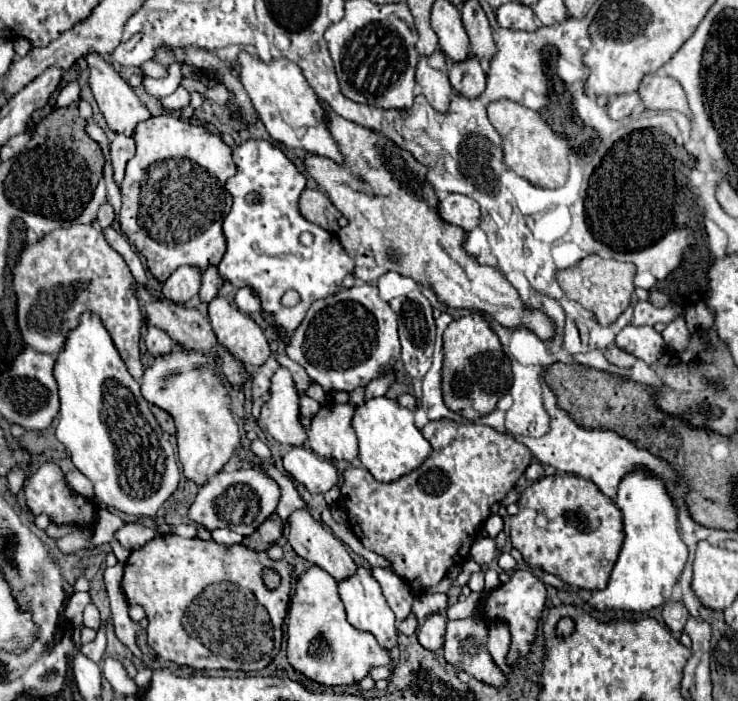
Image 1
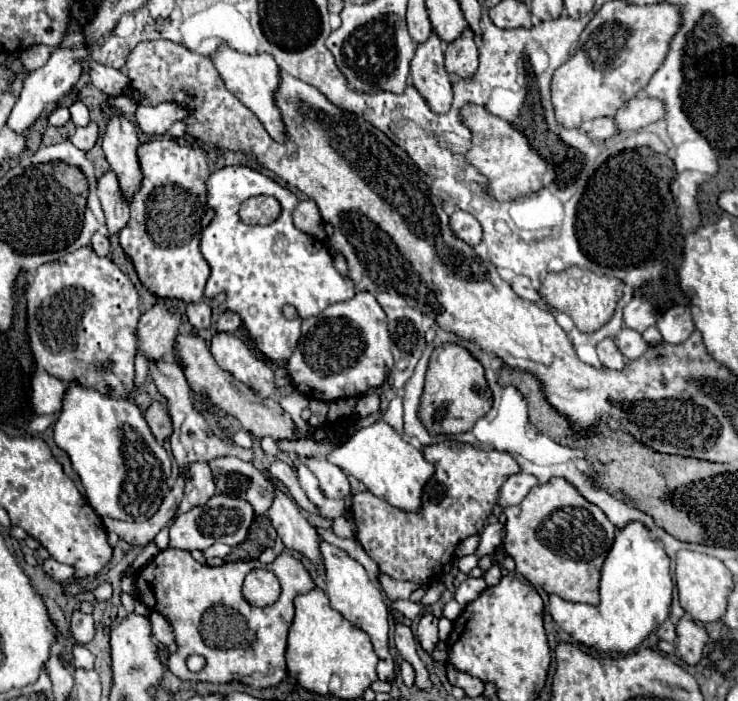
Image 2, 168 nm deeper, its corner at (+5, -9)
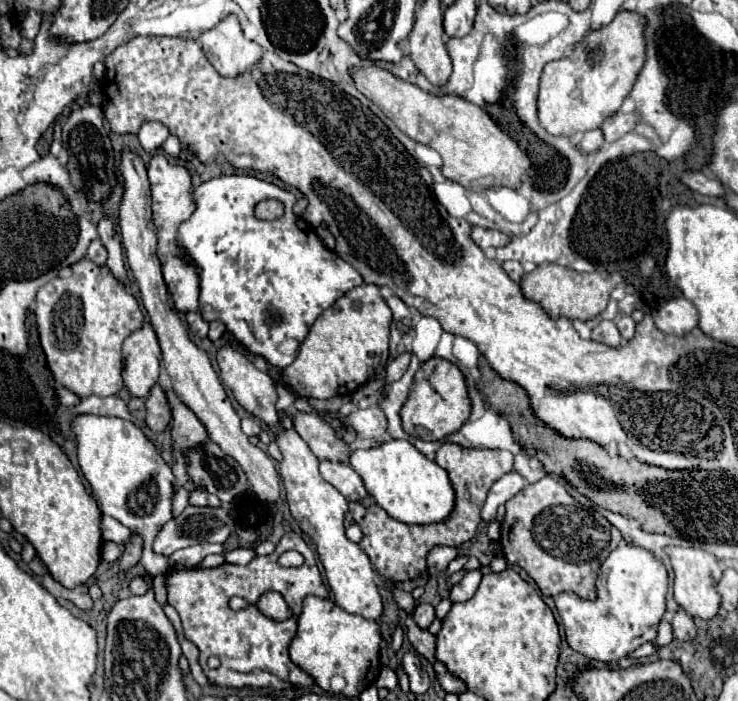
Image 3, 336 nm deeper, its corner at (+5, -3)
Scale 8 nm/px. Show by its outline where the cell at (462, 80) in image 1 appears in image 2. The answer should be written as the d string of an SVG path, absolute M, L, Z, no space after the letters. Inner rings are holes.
M465 30L461 38L451 42L445 52L445 70L449 76L457 76L461 80L473 78L477 72L477 46L473 40L473 32Z

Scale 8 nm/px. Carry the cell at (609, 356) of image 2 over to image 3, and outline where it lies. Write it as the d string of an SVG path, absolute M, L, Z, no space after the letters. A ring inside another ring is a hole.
M601 320L599 326L595 326L591 332L591 340L603 342L607 346L619 346L621 344L619 330L617 330L615 322L611 322L611 320Z

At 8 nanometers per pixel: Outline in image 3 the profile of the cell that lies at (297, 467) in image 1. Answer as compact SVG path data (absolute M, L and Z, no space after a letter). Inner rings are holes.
M321 462L321 476L325 482L335 486L349 502L361 502L365 496L369 496L359 474L349 464Z

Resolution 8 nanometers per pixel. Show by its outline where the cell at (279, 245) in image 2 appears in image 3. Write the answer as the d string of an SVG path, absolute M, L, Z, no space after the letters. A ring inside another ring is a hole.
M243 174L219 176L197 186L193 202L193 214L179 226L177 246L183 250L183 258L199 272L199 312L203 320L223 322L227 332L251 354L263 356L271 366L283 370L297 358L297 348L317 316L331 308L345 292L363 284L361 274L329 250L311 224L293 214L295 196L271 182ZM269 198L283 202L283 216L271 222L255 218L255 206Z

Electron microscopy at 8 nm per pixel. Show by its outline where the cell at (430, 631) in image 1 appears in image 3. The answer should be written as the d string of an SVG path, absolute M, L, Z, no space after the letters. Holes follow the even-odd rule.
M419 602L419 604L415 606L415 622L419 624L419 628L427 630L429 624L433 622L433 618L435 618L435 608L433 608L431 604Z

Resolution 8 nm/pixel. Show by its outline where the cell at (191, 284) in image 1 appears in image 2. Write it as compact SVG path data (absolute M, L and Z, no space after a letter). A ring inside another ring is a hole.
M157 300L157 304L147 310L139 320L139 348L149 360L173 360L173 344L179 334L179 326L179 308L165 300Z

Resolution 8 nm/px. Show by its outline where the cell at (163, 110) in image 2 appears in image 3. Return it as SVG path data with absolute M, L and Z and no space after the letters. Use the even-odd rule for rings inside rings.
M145 122L139 130L139 142L147 154L155 154L163 148L169 130L159 122Z

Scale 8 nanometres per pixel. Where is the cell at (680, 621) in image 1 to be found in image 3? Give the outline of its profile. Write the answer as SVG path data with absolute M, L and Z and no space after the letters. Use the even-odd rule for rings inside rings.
M661 620L661 622L659 622L659 634L657 634L657 638L655 638L655 644L657 644L657 646L667 646L667 644L671 644L671 640L673 640L671 624L669 624L667 620Z

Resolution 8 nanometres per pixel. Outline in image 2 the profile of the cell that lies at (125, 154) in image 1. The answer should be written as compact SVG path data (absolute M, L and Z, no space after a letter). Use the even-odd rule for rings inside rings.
M113 170L105 172L99 178L97 194L99 194L101 206L105 210L109 234L117 234L129 220L129 204L127 204L125 196L121 194L121 186L119 186L117 174L113 174Z

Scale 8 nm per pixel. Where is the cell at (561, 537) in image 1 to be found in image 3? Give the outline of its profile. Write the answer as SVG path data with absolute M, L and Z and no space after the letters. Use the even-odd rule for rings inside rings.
M545 476L543 480L539 480L535 484L527 484L519 494L515 494L505 504L505 508L507 508L507 514L501 522L499 546L501 546L501 552L503 552L505 560L509 562L509 566L523 568L537 582L539 590L545 596L557 596L561 592L575 592L581 598L593 600L595 598L595 578L597 578L599 566L609 556L609 552L613 552L613 548L619 546L621 532L615 526L611 526L593 508L583 508L551 476Z

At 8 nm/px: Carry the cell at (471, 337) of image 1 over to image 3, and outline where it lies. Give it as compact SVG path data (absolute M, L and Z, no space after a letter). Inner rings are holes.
M431 358L421 364L413 380L415 388L409 392L409 400L401 408L401 426L405 428L405 432L409 432L409 436L429 442L443 440L467 422L471 412L467 384L461 370L455 364L443 358Z

